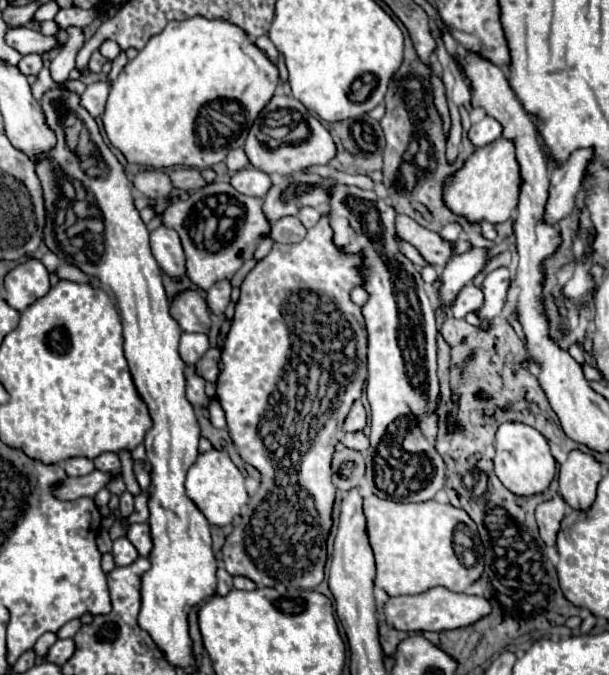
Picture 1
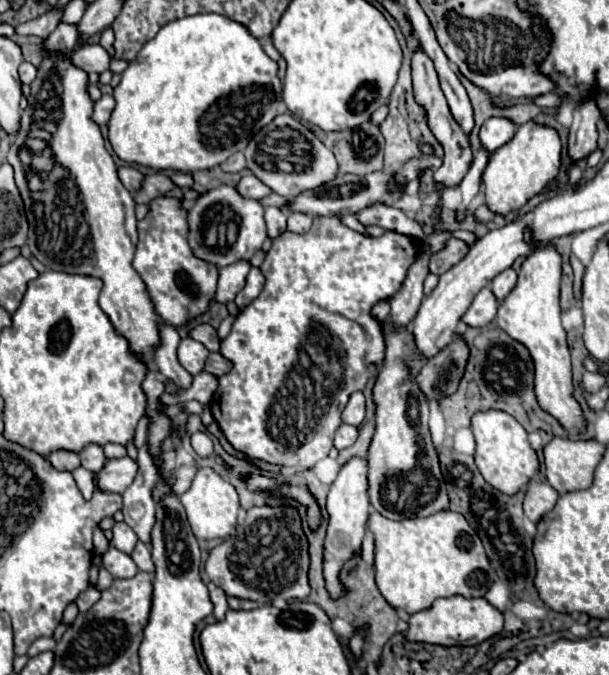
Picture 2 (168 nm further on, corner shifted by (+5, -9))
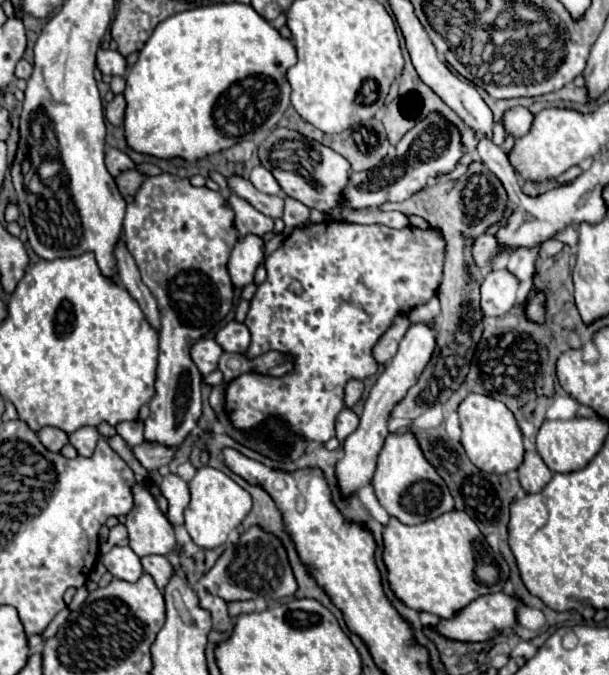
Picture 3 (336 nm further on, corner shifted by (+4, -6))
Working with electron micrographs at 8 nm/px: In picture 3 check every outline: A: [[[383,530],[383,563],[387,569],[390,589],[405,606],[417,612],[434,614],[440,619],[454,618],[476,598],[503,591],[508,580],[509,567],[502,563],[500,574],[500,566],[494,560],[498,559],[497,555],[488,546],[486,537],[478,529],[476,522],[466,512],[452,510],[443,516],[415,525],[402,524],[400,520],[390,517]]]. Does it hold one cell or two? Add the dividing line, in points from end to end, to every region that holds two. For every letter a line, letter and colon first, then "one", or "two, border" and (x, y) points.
A: one

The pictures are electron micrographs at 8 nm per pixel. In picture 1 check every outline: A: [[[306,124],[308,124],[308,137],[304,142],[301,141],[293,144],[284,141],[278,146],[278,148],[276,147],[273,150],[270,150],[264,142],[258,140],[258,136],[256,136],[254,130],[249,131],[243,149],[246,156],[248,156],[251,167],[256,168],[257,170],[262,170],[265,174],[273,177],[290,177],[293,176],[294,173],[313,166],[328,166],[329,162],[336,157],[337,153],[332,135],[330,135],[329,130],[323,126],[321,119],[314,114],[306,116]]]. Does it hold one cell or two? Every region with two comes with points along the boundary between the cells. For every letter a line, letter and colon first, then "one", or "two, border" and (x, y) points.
A: one

